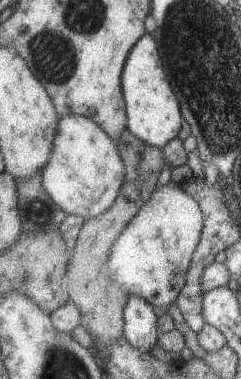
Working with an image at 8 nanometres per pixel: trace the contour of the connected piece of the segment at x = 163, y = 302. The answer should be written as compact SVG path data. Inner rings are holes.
M174 181L157 185L152 196L149 196L142 208L132 217L111 248L109 258L111 277L120 283L128 294L137 294L155 307L165 307L175 302L180 289L184 286L194 251L201 239L203 212L198 201L181 186L182 184Z

